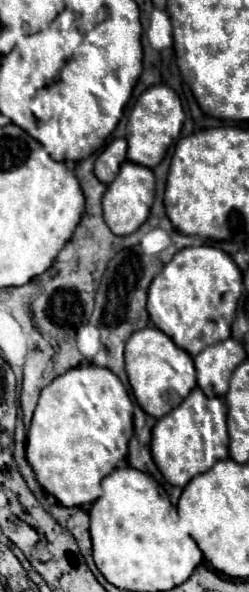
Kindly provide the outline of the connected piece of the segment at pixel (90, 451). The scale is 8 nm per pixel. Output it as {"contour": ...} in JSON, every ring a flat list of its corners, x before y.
{"contour":[[82,365,56,377,46,389,42,389,32,425,27,430,26,459,36,473,36,479,50,495,54,495,64,507,82,507,100,497,102,479,126,459,132,433,132,399,122,381,110,369]]}

